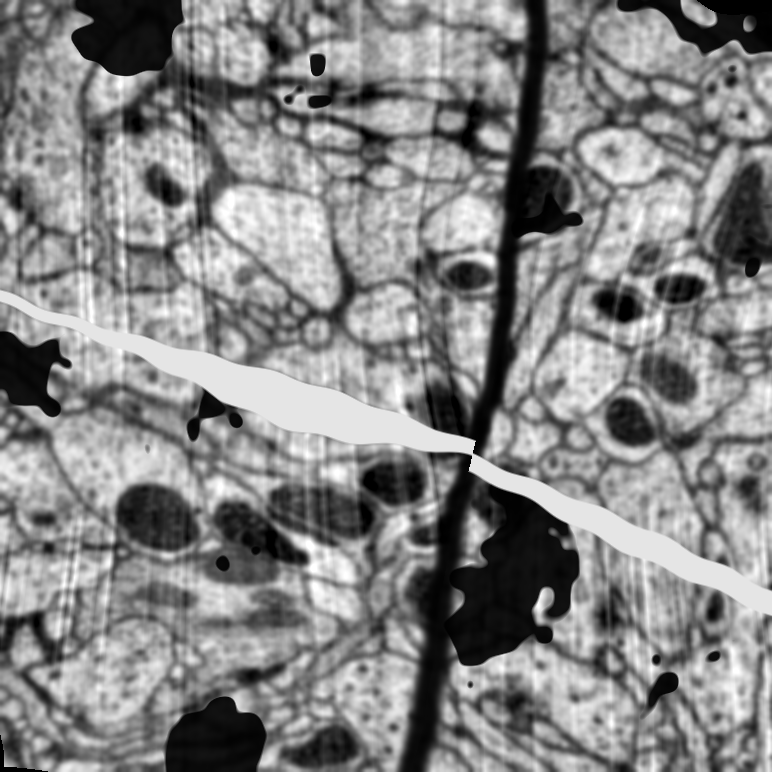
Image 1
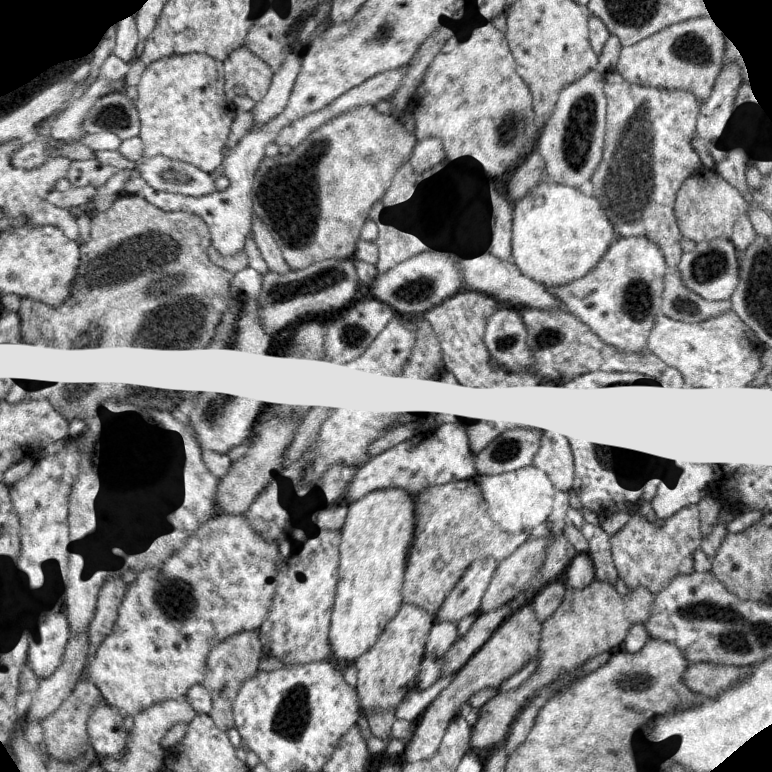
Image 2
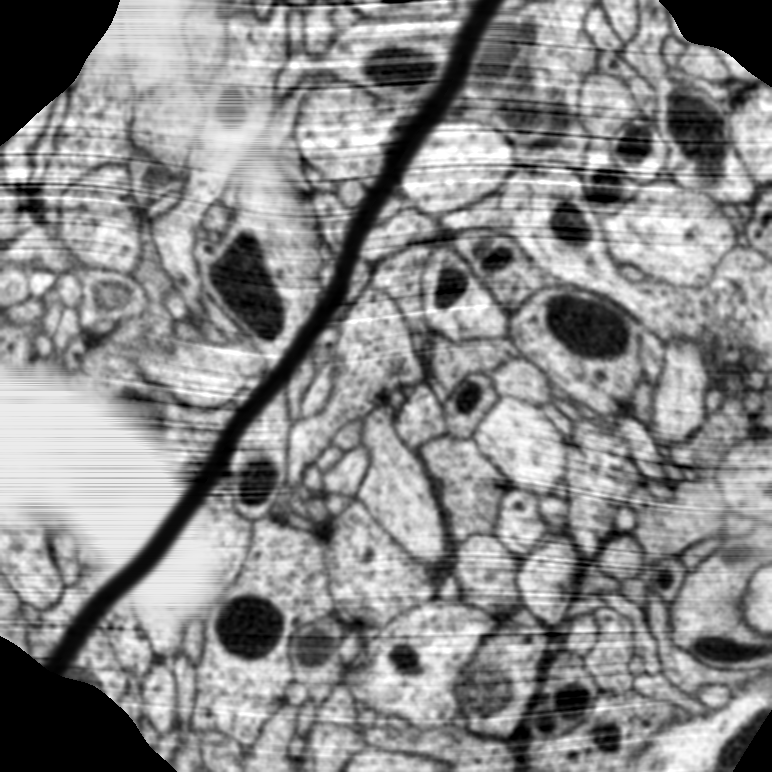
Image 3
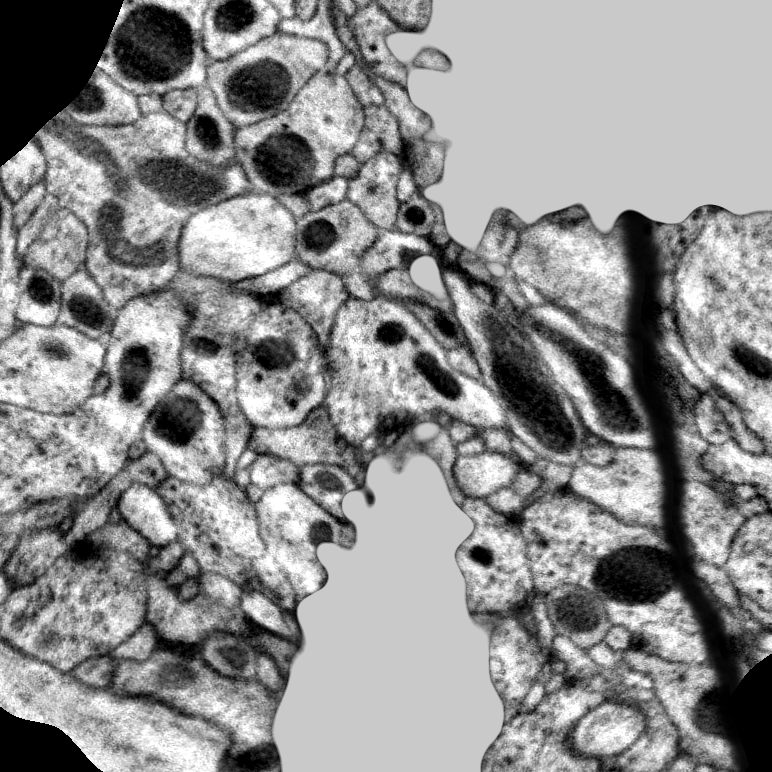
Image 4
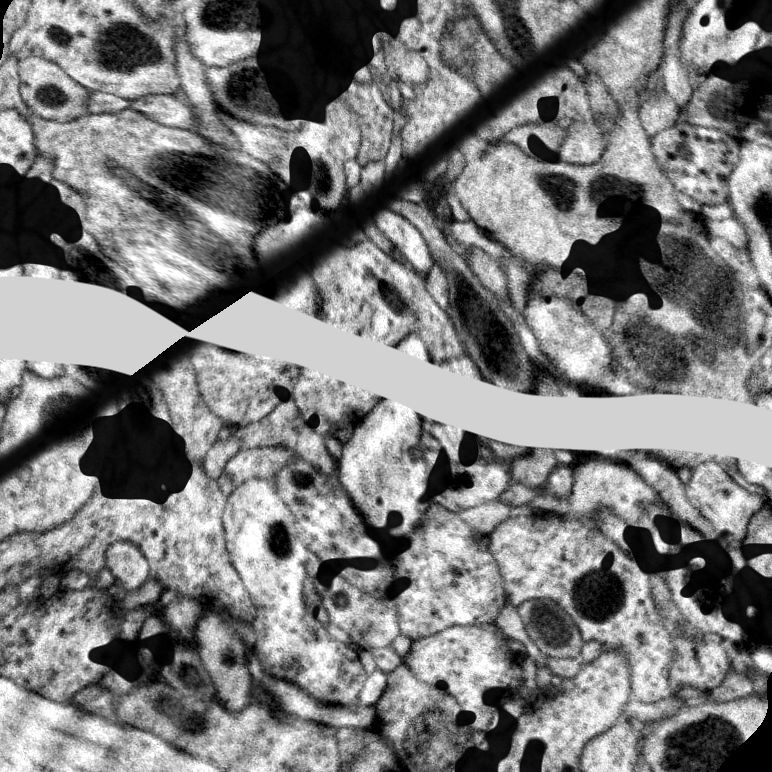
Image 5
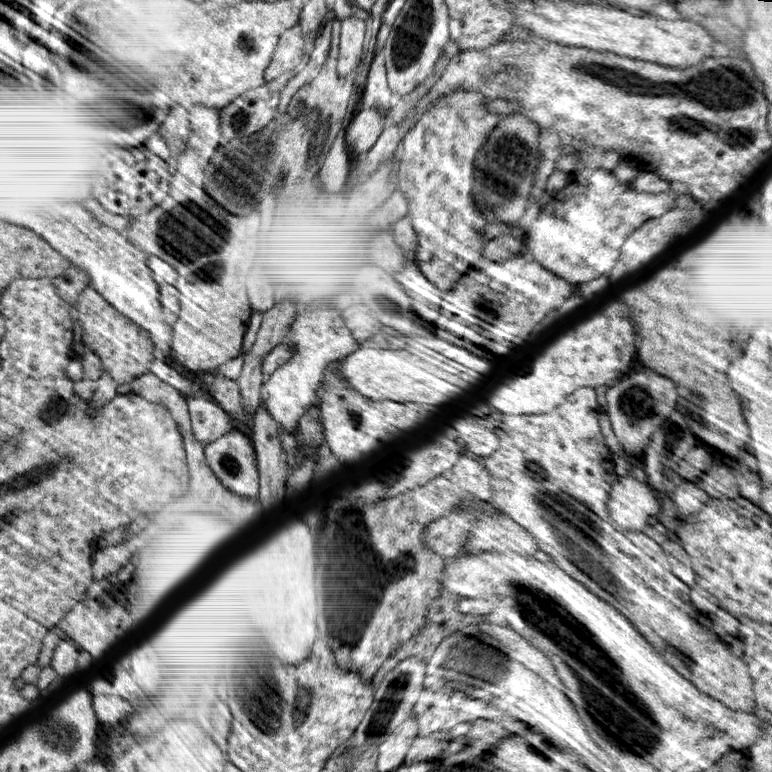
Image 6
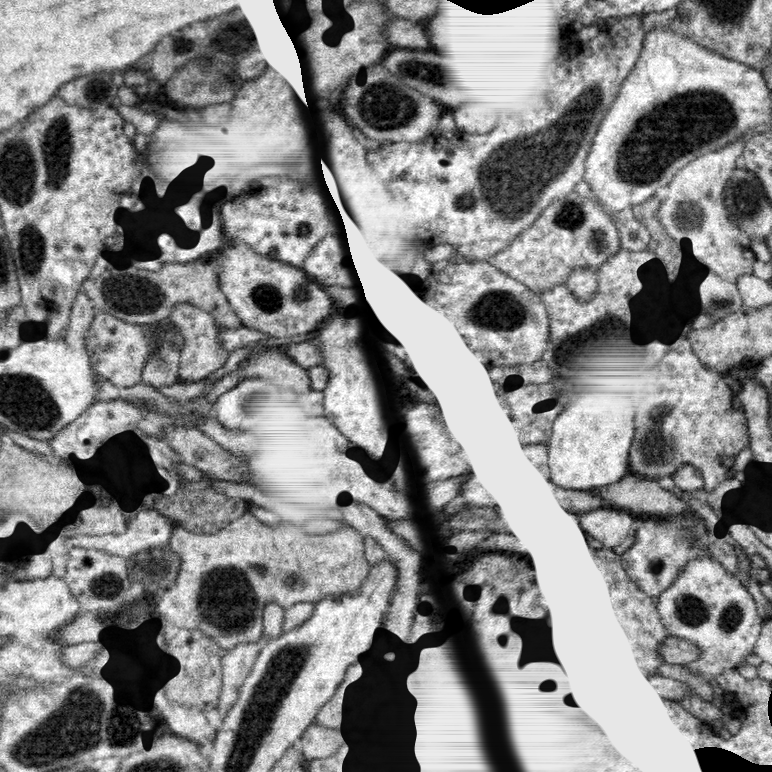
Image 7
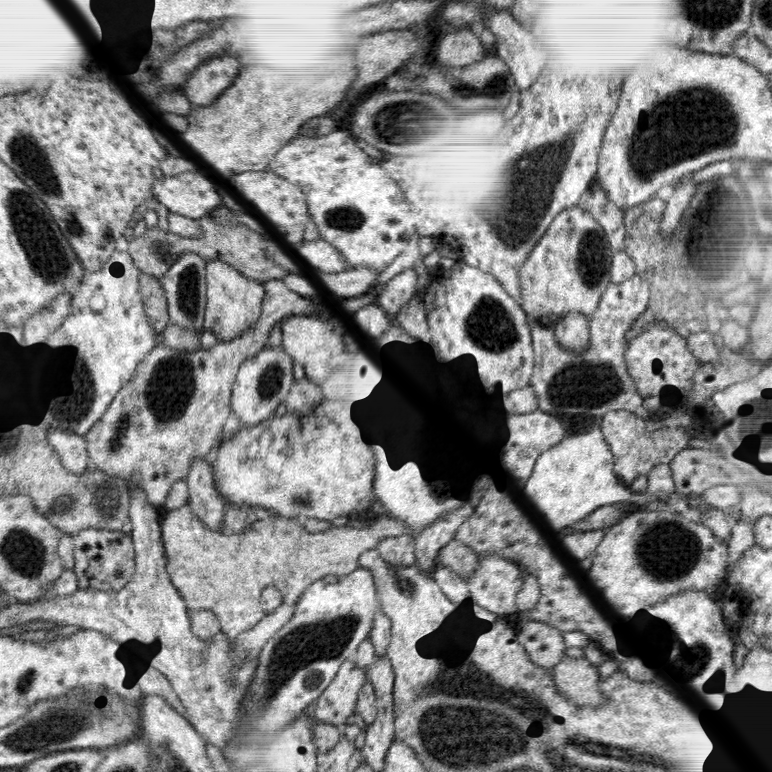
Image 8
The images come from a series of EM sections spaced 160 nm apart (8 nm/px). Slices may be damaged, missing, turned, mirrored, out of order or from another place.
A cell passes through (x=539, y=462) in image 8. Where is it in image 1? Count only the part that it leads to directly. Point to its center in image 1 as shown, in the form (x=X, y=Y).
(x=579, y=374)

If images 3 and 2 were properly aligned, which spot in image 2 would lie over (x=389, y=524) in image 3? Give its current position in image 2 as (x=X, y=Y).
(x=349, y=563)

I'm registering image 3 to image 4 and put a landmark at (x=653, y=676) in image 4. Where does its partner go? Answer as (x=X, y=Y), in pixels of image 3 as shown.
(x=283, y=747)

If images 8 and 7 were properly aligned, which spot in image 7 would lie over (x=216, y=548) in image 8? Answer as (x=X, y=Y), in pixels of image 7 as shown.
(x=206, y=546)

